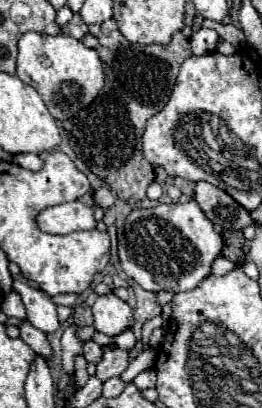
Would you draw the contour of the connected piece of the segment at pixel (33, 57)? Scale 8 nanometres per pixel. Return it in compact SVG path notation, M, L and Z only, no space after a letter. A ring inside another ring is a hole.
M36 32L22 34L18 42L18 72L16 76L38 90L46 108L56 120L72 118L86 108L104 86L104 64L96 50L84 46L80 40L58 34L44 36ZM54 96L54 98L52 98Z

